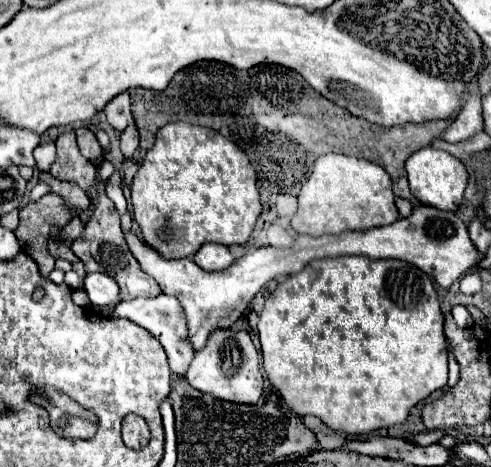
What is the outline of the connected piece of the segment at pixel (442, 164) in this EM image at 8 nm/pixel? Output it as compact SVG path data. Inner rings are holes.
M426 146L426 148L420 148L418 152L414 152L406 160L406 172L408 172L408 182L410 182L410 192L422 204L436 206L438 210L448 210L448 212L458 210L462 196L464 196L466 182L468 182L468 170L464 168L464 164L460 164L458 158L454 158L452 154L448 154L444 150Z

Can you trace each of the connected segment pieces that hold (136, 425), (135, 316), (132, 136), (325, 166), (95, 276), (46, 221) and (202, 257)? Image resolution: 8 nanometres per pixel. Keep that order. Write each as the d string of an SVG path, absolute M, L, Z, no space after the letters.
M128 414L122 420L122 438L124 438L124 442L129 448L138 450L146 446L148 444L148 436L150 436L148 424L140 416Z
M160 294L158 298L134 298L128 302L120 302L114 310L112 310L112 318L128 318L134 324L146 328L152 336L156 336L156 340L162 344L162 348L168 354L168 362L170 362L170 370L172 370L172 378L184 378L186 368L192 360L194 348L188 342L188 330L186 330L186 316L180 308L180 302L172 296L164 296Z
M130 124L122 136L120 136L120 148L122 148L122 154L126 158L130 158L134 154L134 150L138 148L138 136L136 136L136 124Z
M324 154L316 160L314 172L298 194L298 210L292 216L290 226L298 234L322 236L386 226L396 218L398 210L394 206L392 182L384 168L356 156Z
M100 272L86 274L84 290L92 302L92 306L116 306L120 302L120 288L118 284Z
M46 194L38 202L20 210L20 226L14 230L22 250L34 258L40 276L46 278L54 270L54 258L48 252L48 238L56 224L68 224L72 212L58 194Z
M204 244L196 256L194 262L206 270L206 272L218 272L218 270L226 270L232 266L234 258L230 254L230 250L222 244Z

